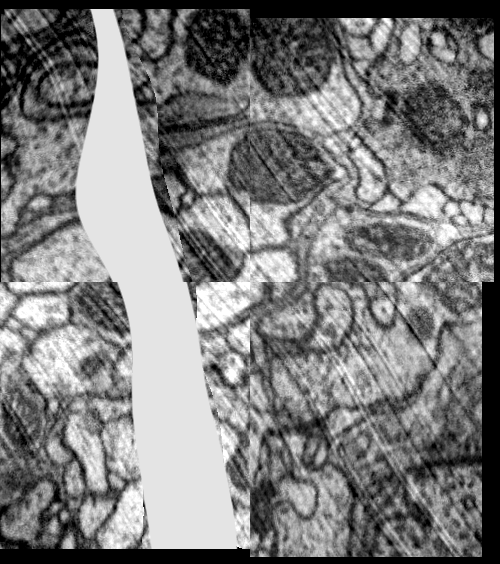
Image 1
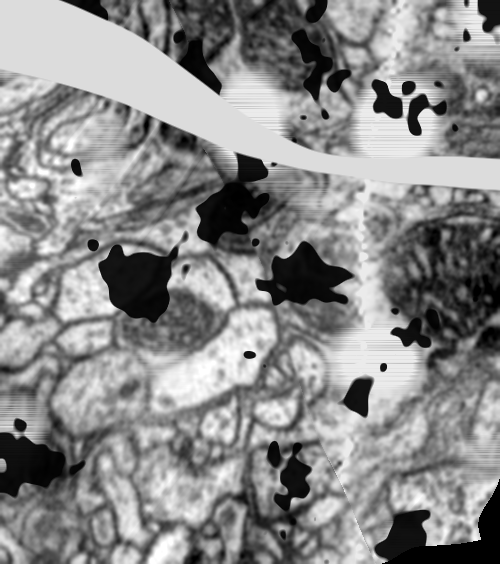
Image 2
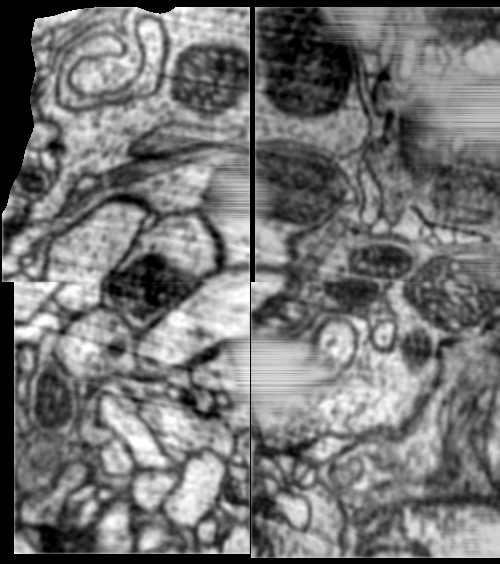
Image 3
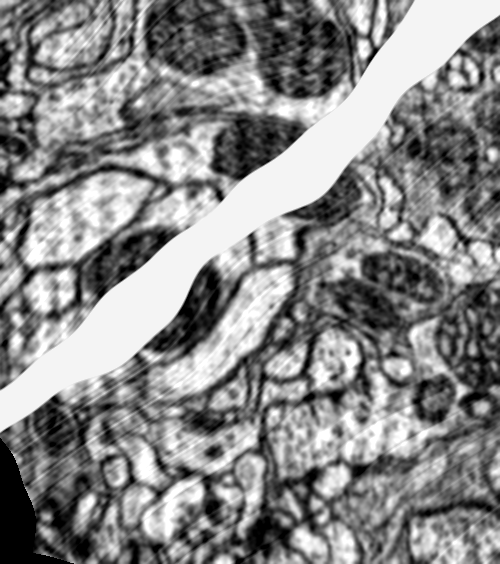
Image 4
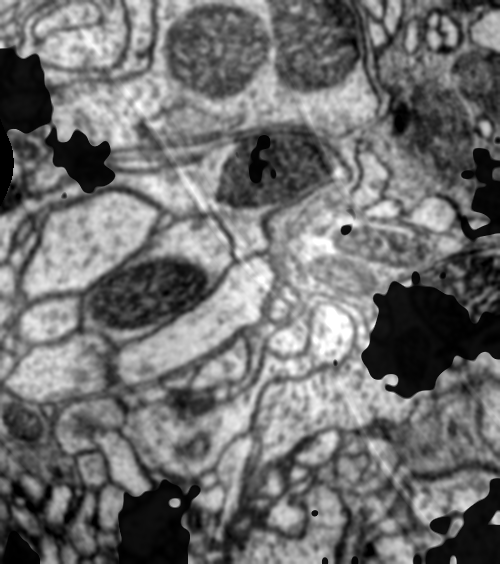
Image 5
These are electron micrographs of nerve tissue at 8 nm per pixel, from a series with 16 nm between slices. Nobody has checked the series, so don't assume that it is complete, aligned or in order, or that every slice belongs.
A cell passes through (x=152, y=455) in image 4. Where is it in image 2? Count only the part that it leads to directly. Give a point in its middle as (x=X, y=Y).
(x=130, y=525)

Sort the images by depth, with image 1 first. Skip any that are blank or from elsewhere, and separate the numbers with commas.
1, 3, 2, 4, 5

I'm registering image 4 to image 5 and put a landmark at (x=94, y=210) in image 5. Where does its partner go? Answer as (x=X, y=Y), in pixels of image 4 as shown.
(x=80, y=193)

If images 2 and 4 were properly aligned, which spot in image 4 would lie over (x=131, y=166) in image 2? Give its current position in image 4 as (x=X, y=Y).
(x=120, y=79)

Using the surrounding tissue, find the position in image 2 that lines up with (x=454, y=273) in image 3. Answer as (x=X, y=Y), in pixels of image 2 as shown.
(x=444, y=245)

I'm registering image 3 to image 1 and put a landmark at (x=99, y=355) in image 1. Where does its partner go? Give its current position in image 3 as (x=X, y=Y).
(x=123, y=338)

